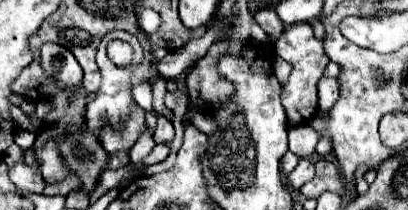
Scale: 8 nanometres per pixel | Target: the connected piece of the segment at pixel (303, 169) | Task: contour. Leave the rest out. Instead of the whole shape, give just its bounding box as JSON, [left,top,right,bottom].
[288,158,314,190]

